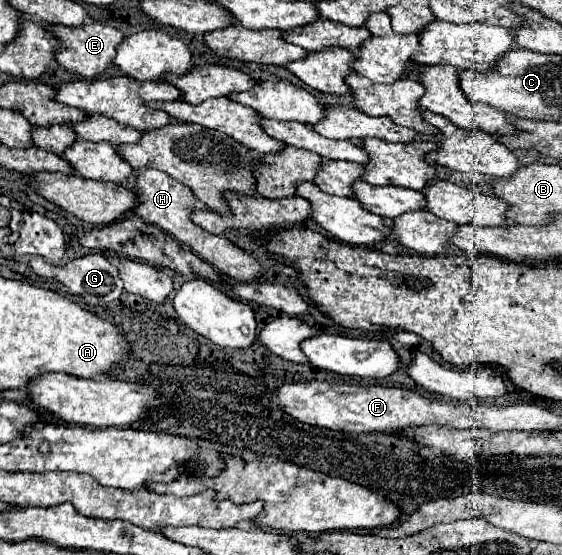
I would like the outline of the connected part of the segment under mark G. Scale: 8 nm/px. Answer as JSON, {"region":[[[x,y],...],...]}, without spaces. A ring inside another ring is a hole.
{"region":[[[89,253],[81,259],[73,259],[69,265],[65,267],[55,267],[47,261],[43,261],[41,257],[33,257],[31,259],[31,269],[39,275],[39,277],[47,277],[47,279],[53,279],[53,281],[59,281],[63,283],[71,295],[77,295],[77,297],[83,297],[83,301],[87,305],[109,305],[111,301],[119,299],[119,295],[123,293],[123,281],[119,281],[117,273],[115,273],[115,265],[111,265],[107,261],[105,255],[101,253]]]}

